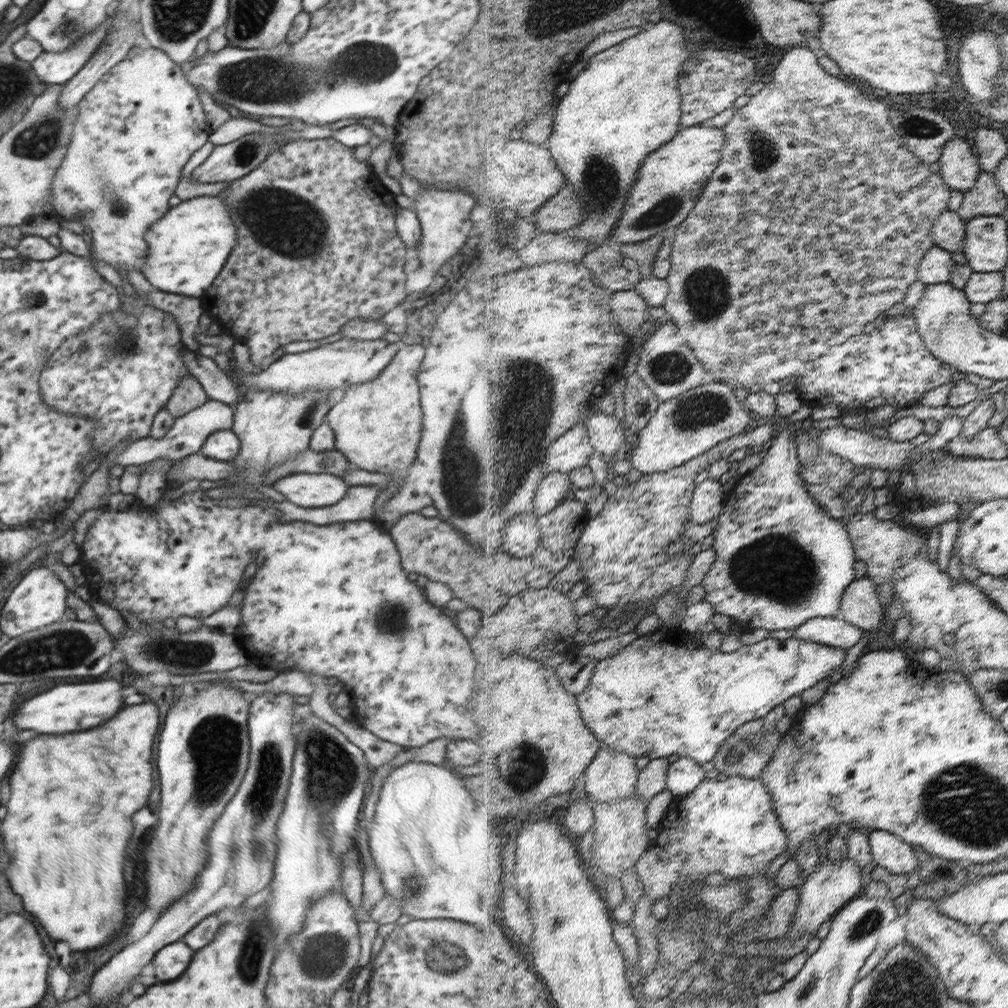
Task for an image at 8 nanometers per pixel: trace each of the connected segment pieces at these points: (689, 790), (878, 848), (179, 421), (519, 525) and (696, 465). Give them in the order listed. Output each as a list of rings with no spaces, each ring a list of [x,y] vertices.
[[[691,756],[679,757],[671,763],[668,789],[678,796],[692,794],[705,780],[704,766]]]
[[[886,830],[871,832],[871,848],[876,864],[888,869],[892,874],[912,874],[920,866],[916,848],[900,836]]]
[[[208,399],[202,406],[196,410],[188,411],[184,413],[184,416],[174,419],[170,431],[166,433],[165,437],[154,438],[146,437],[132,441],[122,453],[114,457],[114,465],[119,465],[124,468],[131,465],[138,467],[142,464],[151,463],[158,458],[168,458],[170,461],[176,461],[199,453],[202,445],[205,444],[205,440],[215,430],[228,430],[231,429],[234,424],[234,407],[226,405],[225,403]]]
[[[524,512],[510,518],[506,528],[503,548],[508,555],[517,558],[531,558],[542,545],[542,527],[537,513]]]
[[[776,417],[776,421],[777,424],[768,423],[759,426],[750,433],[732,436],[732,439],[718,444],[716,448],[712,448],[705,455],[683,464],[674,471],[644,474],[637,483],[618,488],[616,494],[606,502],[600,514],[591,519],[590,524],[586,526],[575,555],[584,565],[584,580],[590,583],[590,596],[596,599],[598,606],[607,610],[615,606],[635,609],[648,601],[651,601],[655,606],[658,599],[666,593],[676,592],[679,596],[682,596],[684,583],[688,579],[690,567],[692,567],[696,557],[690,555],[687,548],[682,554],[672,556],[668,554],[668,548],[680,538],[687,540],[688,521],[693,520],[692,512],[690,512],[692,499],[694,499],[694,493],[696,493],[696,487],[698,487],[694,480],[696,480],[700,471],[708,471],[714,462],[718,462],[720,459],[728,460],[734,450],[744,448],[750,452],[755,446],[763,446],[763,444],[768,444],[768,442],[774,440],[778,432],[784,429],[783,419]]]

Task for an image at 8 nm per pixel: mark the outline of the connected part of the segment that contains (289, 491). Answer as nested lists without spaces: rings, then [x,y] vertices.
[[[292,474],[276,480],[272,486],[281,492],[286,500],[298,505],[304,506],[304,508],[322,508],[326,506],[332,506],[339,500],[344,498],[346,492],[350,486],[346,484],[343,478],[333,476],[332,474]]]

